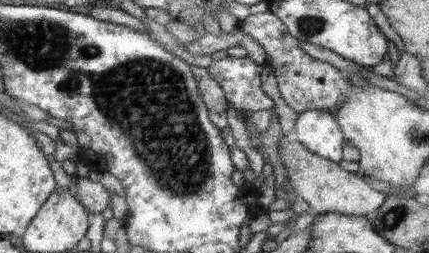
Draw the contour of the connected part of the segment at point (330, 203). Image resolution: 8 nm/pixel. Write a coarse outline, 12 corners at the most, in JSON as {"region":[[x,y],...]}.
{"region":[[294,137],[279,150],[314,214],[368,217],[388,198]]}

